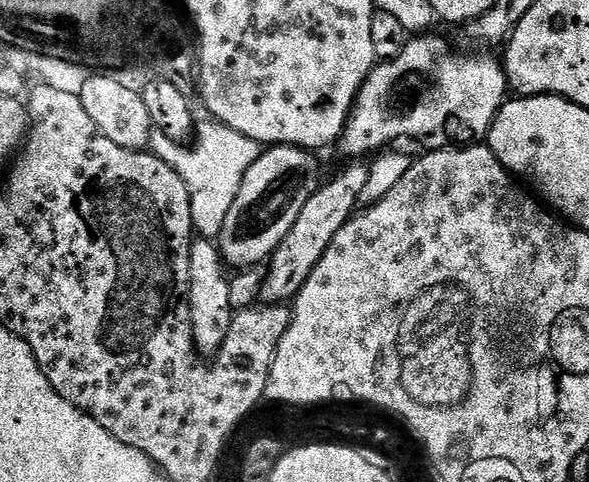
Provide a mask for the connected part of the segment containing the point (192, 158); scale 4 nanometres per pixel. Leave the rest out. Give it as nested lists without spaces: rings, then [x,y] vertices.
[[[216,120],[208,121],[196,127],[197,139],[194,140],[193,146],[172,142],[166,134],[157,132],[151,139],[151,150],[157,157],[162,158],[187,186],[191,198],[191,220],[194,231],[200,237],[215,240],[223,232],[223,220],[227,220],[227,212],[231,212],[231,204],[235,204],[235,196],[239,196],[239,188],[243,184],[243,176],[247,174],[247,168],[251,168],[251,164],[259,158],[263,147],[261,143],[251,140],[251,136],[243,136],[243,132],[235,132],[235,128],[227,128]]]

